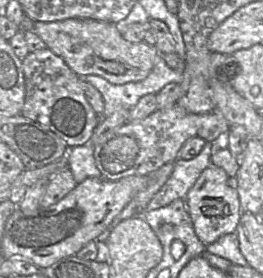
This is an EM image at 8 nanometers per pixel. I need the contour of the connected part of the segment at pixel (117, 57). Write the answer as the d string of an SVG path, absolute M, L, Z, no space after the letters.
M78 18L54 22L35 21L32 31L79 77L97 75L117 85L145 79L152 71L156 57L161 55L155 45L128 42L115 24L110 22Z

